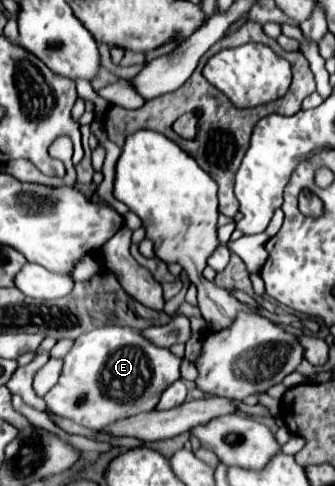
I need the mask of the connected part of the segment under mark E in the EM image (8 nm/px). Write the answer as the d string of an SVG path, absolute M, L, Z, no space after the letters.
M104 327L76 339L72 351L64 357L58 383L44 395L44 401L56 415L90 429L102 429L112 421L152 411L162 391L176 379L180 379L180 359L168 349L152 345L136 329Z

